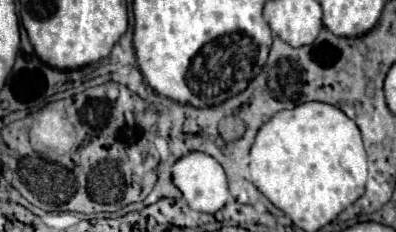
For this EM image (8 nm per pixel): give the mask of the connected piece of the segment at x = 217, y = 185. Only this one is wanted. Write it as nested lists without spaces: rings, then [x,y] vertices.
[[[188,152],[172,166],[172,182],[182,192],[186,204],[196,212],[216,212],[230,200],[226,172],[220,162],[204,152]]]

